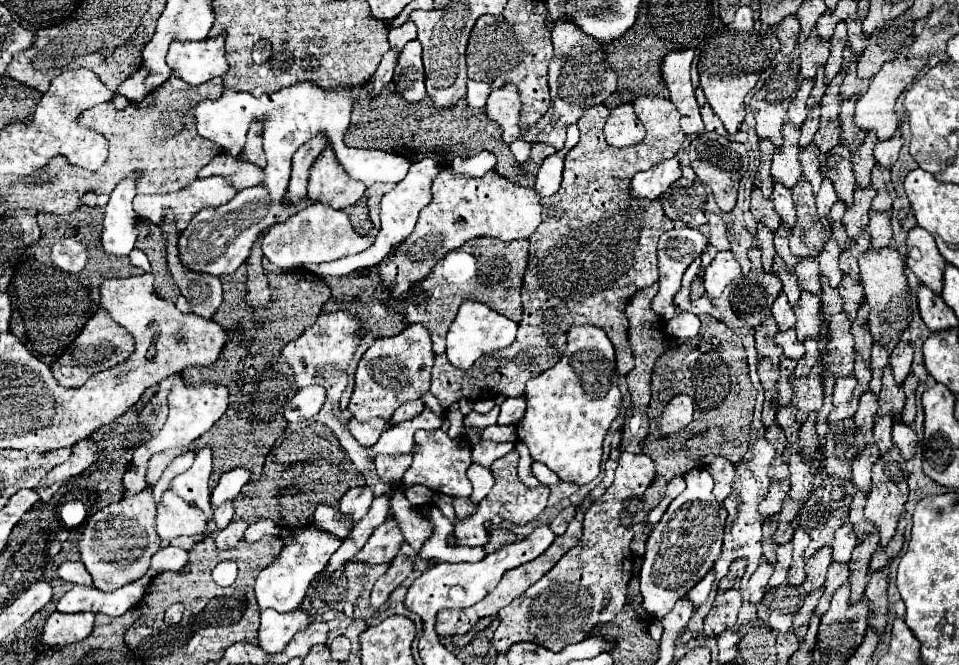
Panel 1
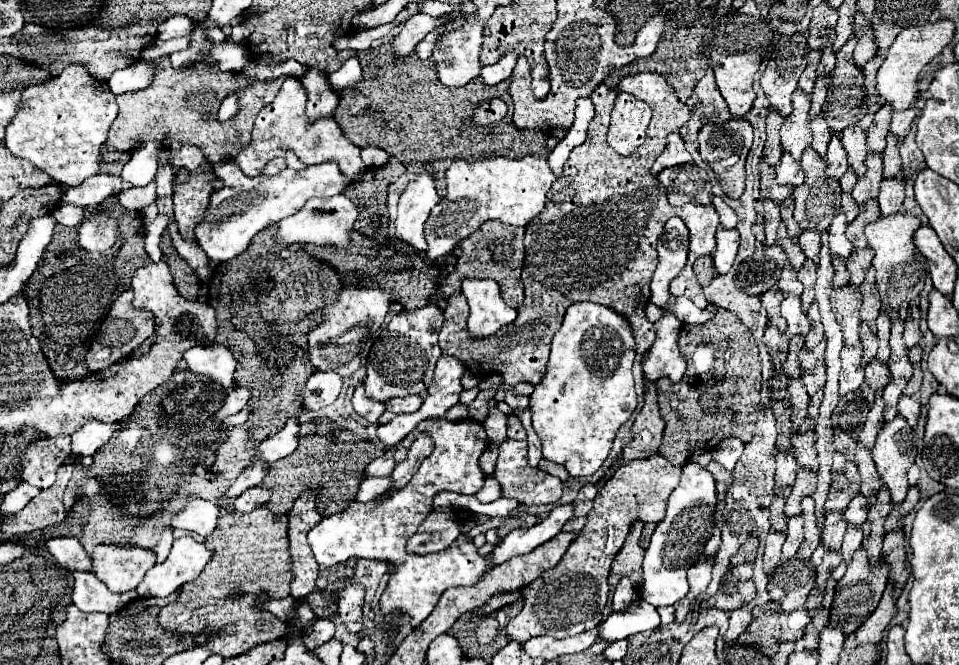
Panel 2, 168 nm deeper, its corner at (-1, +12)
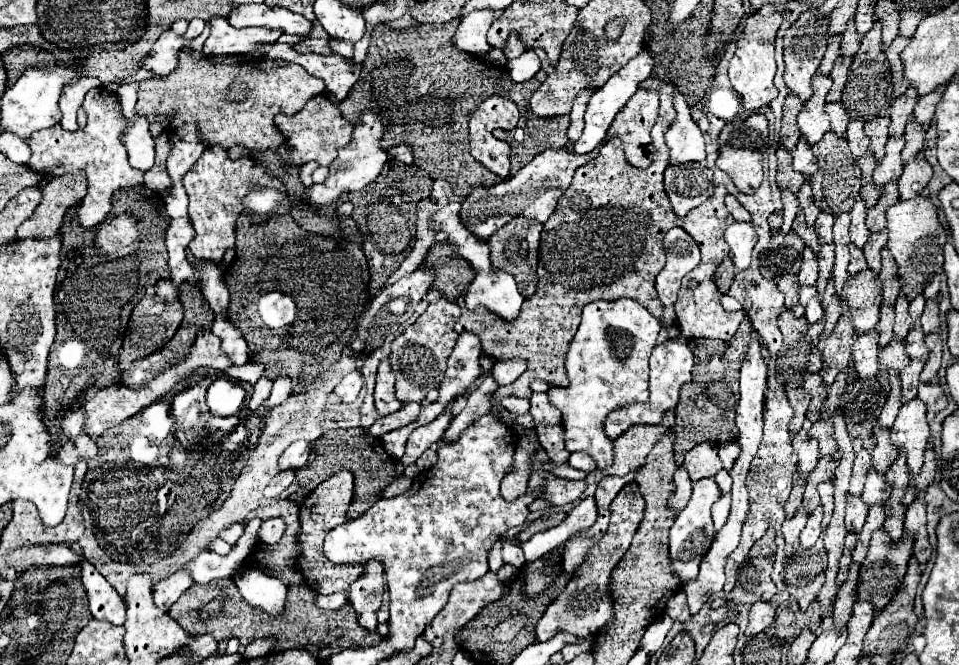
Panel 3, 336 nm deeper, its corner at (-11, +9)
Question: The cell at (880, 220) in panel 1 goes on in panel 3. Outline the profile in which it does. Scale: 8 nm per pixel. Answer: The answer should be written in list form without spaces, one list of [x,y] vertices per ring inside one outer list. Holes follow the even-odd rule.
[[[919,153],[915,159],[905,163],[905,169],[899,177],[899,193],[901,199],[913,199],[915,195],[919,195],[923,191],[923,187],[931,181],[933,177],[933,167],[931,163],[925,159],[923,153]]]

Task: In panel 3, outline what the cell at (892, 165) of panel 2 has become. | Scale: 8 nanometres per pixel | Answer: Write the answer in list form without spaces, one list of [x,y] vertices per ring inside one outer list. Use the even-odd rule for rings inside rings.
[[[909,121],[905,127],[905,147],[903,147],[903,161],[909,161],[915,157],[915,153],[919,153],[923,149],[925,143],[925,125],[917,123],[917,121]]]

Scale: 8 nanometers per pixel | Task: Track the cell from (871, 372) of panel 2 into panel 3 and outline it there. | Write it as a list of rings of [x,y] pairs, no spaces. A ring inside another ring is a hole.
[[[891,339],[887,347],[881,349],[879,353],[879,363],[881,363],[881,369],[887,371],[887,369],[897,369],[901,371],[903,367],[909,365],[909,357],[905,353],[905,341],[899,341],[899,339]]]

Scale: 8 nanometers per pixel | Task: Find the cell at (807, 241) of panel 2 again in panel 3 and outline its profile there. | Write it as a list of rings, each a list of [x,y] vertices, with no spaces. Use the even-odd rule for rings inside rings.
[[[819,213],[819,217],[817,217],[817,221],[815,221],[815,231],[819,233],[819,239],[821,241],[833,241],[833,221],[835,221],[835,217],[831,215],[831,213]]]

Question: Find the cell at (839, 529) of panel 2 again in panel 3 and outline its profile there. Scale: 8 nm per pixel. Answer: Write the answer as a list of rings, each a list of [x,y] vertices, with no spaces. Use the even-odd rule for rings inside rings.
[[[849,495],[849,499],[847,499],[847,513],[845,513],[845,525],[847,525],[847,529],[859,533],[859,529],[861,529],[863,523],[865,523],[867,511],[869,511],[869,509],[867,509],[867,505],[861,501],[861,497]]]

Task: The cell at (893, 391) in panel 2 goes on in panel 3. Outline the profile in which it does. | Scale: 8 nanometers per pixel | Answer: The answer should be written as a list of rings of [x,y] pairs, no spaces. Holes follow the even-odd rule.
[[[911,361],[905,369],[901,369],[901,381],[903,381],[903,403],[917,397],[919,387],[919,373],[923,369],[923,361]]]

